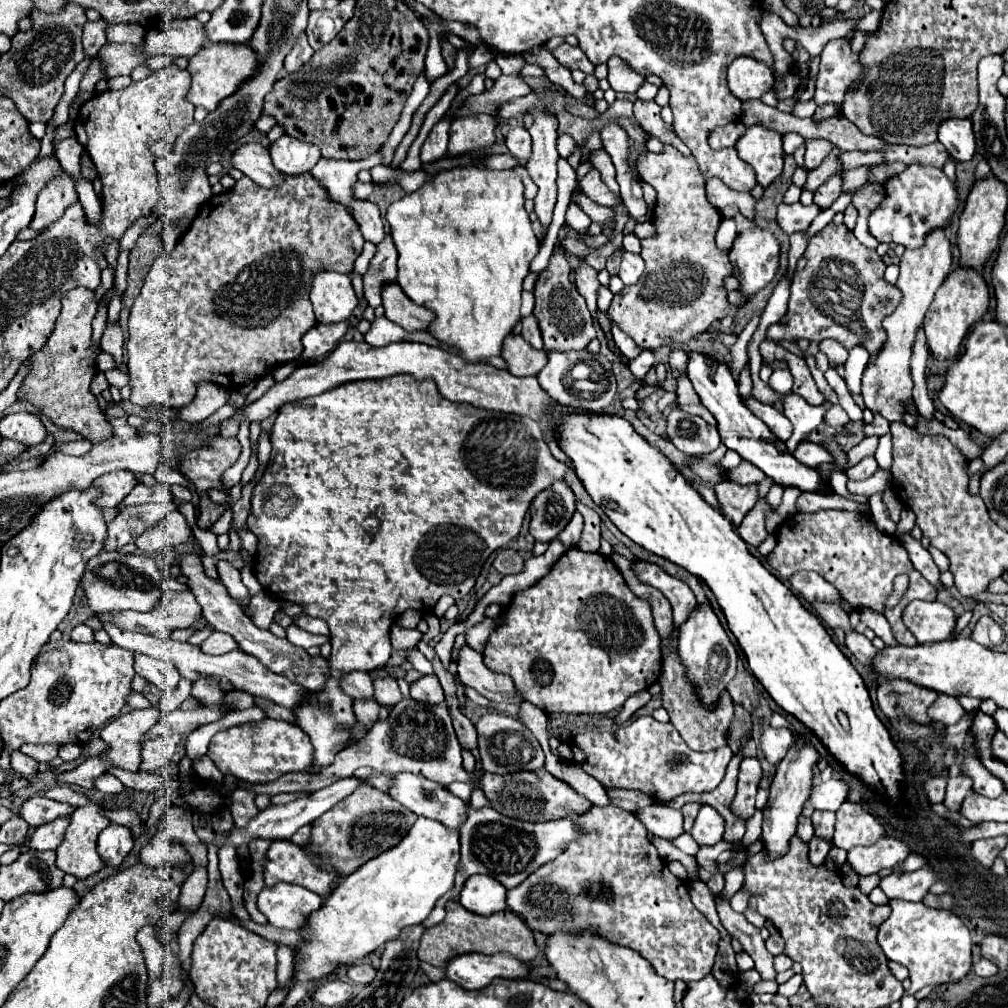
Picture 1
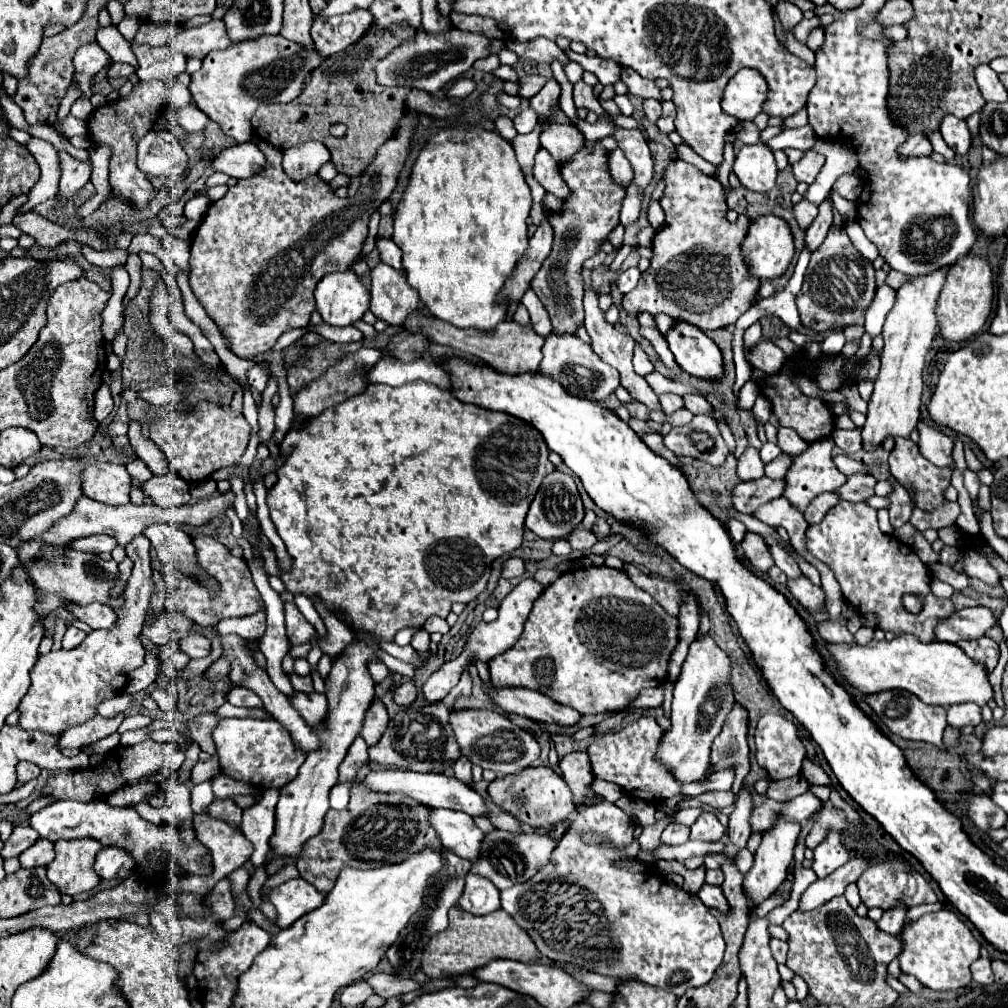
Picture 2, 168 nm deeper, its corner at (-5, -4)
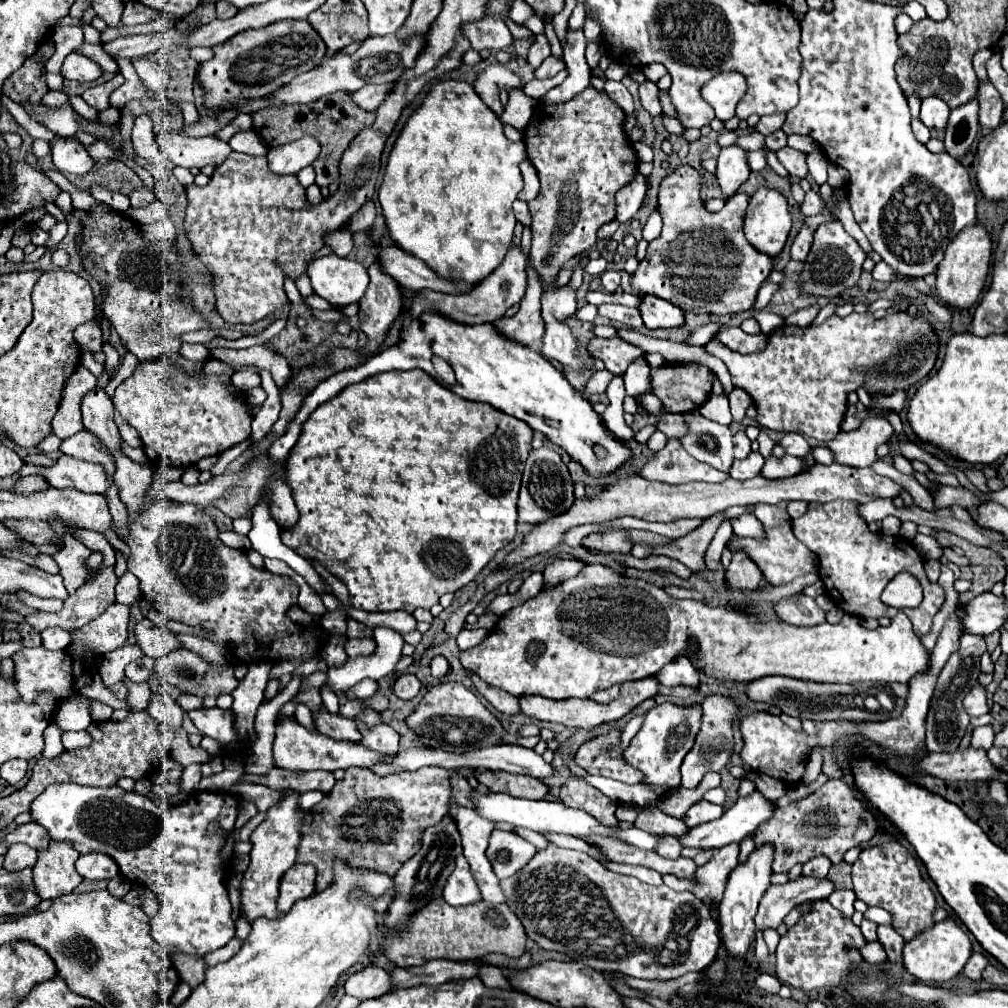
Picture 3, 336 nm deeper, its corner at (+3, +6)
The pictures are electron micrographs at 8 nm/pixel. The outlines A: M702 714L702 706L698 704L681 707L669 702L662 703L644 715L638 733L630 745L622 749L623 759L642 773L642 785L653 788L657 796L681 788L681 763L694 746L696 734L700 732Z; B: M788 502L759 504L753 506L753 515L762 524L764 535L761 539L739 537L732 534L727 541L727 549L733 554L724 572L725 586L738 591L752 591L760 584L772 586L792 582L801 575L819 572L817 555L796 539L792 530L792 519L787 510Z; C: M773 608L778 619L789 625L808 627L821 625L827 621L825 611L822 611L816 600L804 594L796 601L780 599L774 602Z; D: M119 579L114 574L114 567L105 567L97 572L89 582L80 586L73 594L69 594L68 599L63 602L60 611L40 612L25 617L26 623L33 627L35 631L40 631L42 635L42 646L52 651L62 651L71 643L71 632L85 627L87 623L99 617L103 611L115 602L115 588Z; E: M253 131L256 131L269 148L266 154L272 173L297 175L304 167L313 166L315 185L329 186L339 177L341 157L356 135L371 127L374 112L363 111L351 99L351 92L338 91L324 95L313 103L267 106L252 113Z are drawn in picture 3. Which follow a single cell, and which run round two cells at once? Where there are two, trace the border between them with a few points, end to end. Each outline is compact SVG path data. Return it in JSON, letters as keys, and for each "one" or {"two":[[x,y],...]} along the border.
{"A":"one","B":{"two":[[732,553],[741,550],[759,569],[763,582]]},"C":"one","D":{"two":[[40,632],[44,628],[52,626],[59,626],[70,632]]},"E":{"two":[[269,148],[291,142],[305,134],[311,135],[320,147],[312,163],[313,165]]}}

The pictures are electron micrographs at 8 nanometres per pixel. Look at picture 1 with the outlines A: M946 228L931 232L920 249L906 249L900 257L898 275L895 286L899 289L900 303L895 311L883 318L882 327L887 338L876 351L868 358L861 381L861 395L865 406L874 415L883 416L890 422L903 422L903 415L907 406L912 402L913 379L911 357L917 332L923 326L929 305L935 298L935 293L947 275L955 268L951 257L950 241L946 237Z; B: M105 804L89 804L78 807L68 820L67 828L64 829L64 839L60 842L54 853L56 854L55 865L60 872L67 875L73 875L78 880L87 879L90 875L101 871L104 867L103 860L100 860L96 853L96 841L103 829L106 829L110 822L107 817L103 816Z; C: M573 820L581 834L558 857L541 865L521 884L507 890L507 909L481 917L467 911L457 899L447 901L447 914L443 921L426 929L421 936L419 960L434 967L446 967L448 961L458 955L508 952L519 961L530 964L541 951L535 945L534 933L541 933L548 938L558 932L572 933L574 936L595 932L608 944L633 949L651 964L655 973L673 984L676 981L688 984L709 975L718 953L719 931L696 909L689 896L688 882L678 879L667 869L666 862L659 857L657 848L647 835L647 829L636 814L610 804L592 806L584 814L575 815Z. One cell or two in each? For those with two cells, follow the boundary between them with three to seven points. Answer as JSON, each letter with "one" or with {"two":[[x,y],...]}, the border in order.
{"A":"one","B":"one","C":{"two":[[507,908],[514,912],[534,932]]}}

